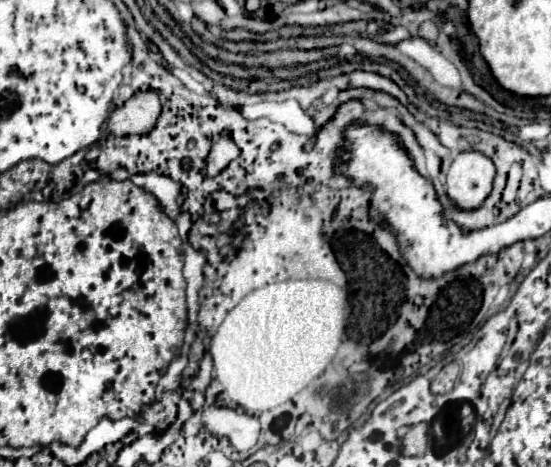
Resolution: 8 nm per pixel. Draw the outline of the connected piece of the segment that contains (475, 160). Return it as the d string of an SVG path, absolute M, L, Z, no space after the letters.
M476 151L460 153L448 171L448 197L462 211L472 211L482 205L492 191L494 163Z

